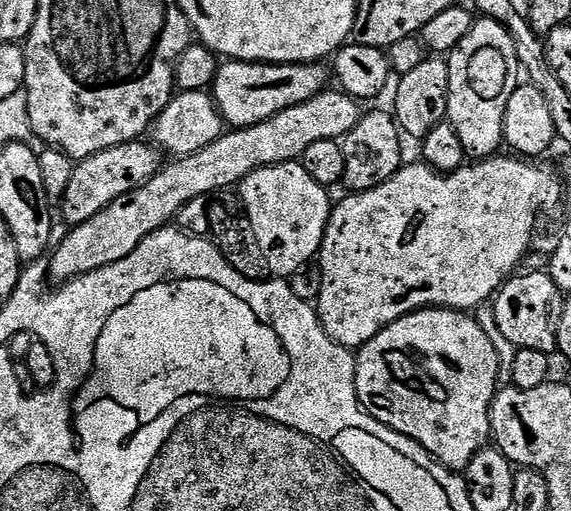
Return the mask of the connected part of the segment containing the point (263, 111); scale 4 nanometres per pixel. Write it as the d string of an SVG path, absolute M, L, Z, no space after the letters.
M226 61L212 84L214 103L231 128L260 125L268 117L316 97L327 86L326 71L317 63L244 63Z

